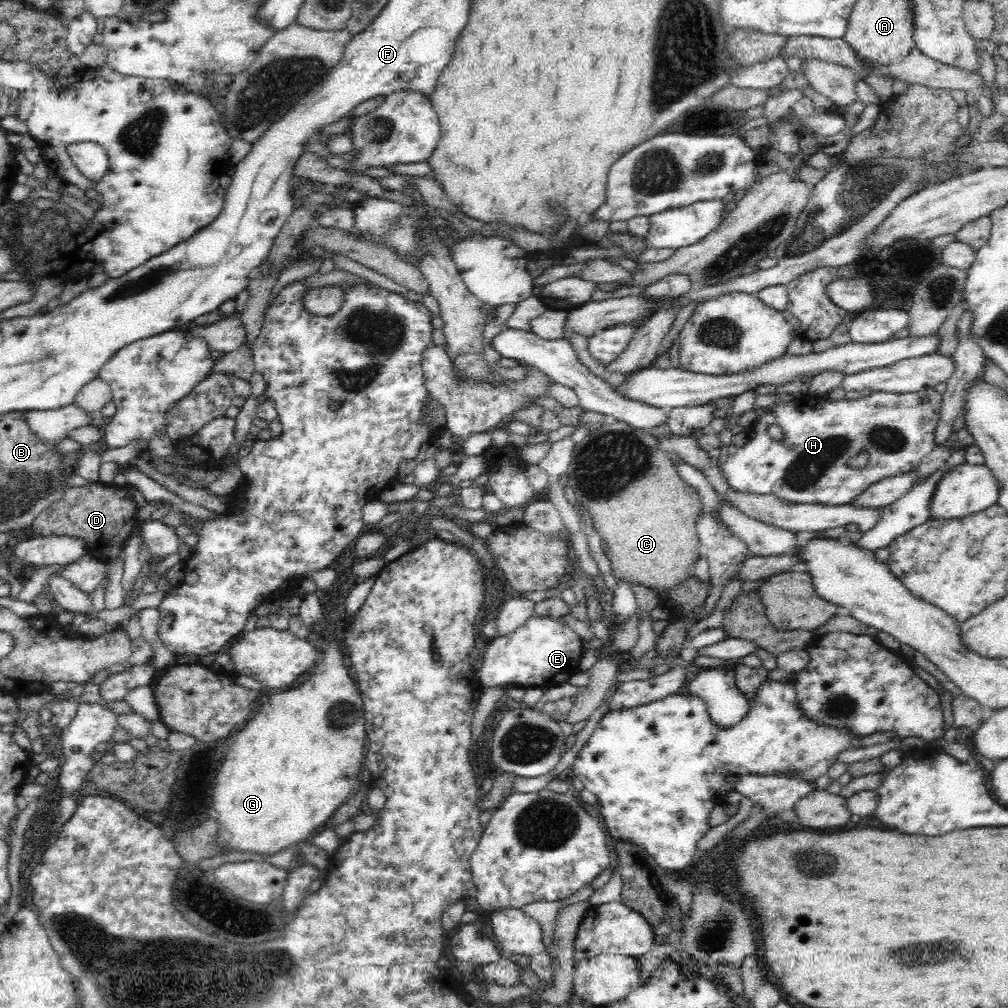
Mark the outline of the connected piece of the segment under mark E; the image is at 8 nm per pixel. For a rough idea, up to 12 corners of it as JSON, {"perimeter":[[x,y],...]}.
{"perimeter":[[560,616],[493,638],[483,687],[553,687],[580,671],[584,642]]}

